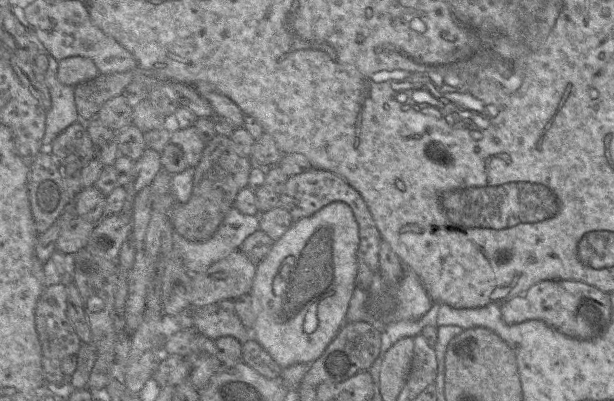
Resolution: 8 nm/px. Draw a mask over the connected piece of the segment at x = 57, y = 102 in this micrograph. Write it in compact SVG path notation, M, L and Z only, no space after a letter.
M44 48L48 58L45 80L51 97L51 107L46 111L45 133L42 142L50 144L68 126L80 120L74 99L74 87L61 83L57 78L59 61Z

